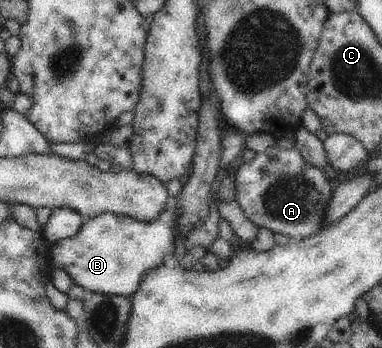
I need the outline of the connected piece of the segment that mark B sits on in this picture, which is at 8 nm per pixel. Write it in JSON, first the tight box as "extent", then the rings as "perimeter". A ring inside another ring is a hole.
{"extent":[50,199,179,296],"perimeter":[[[172,199],[153,223],[141,223],[131,217],[104,213],[88,218],[77,235],[62,239],[50,247],[50,268],[66,272],[74,284],[90,293],[132,296],[146,271],[162,265],[164,256],[173,254],[174,231],[177,231],[179,209]]]}

